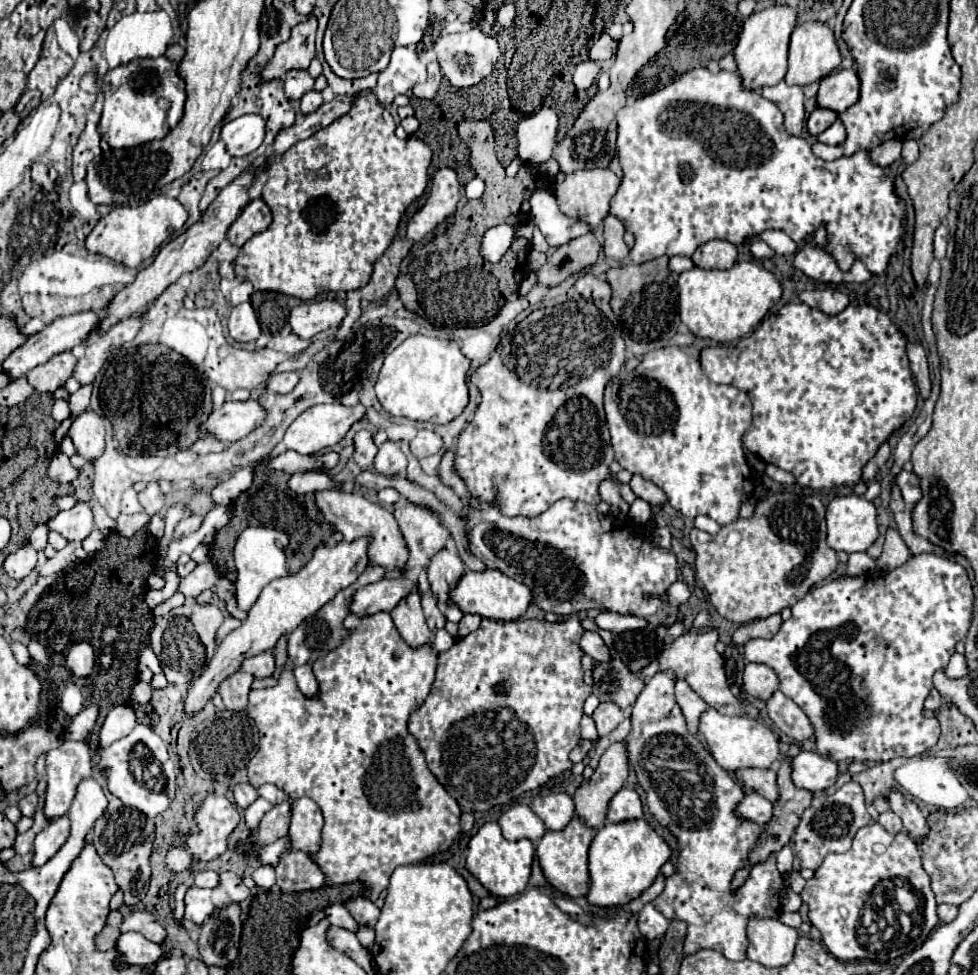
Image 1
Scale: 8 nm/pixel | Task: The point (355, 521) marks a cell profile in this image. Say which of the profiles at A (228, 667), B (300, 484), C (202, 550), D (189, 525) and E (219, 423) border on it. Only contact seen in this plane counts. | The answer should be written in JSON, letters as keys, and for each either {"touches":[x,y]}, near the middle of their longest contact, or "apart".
{"A":{"touches":[366,547]},"B":{"touches":[327,489]},"C":"apart","D":"apart","E":"apart"}

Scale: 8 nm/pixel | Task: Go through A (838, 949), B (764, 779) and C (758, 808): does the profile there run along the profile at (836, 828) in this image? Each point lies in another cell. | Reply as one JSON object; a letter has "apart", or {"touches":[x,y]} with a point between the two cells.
{"A":{"touches":[845,850]},"B":"apart","C":"apart"}

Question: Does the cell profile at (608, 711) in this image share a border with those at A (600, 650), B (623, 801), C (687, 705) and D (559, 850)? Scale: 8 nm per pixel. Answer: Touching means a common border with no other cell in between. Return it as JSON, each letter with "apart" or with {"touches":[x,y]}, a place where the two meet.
{"A":"apart","B":"apart","C":"apart","D":"apart"}

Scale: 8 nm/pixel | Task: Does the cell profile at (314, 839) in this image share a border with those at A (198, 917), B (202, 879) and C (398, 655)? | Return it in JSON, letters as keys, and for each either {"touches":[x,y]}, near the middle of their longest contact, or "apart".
{"A":"apart","B":"apart","C":{"touches":[322,816]}}

